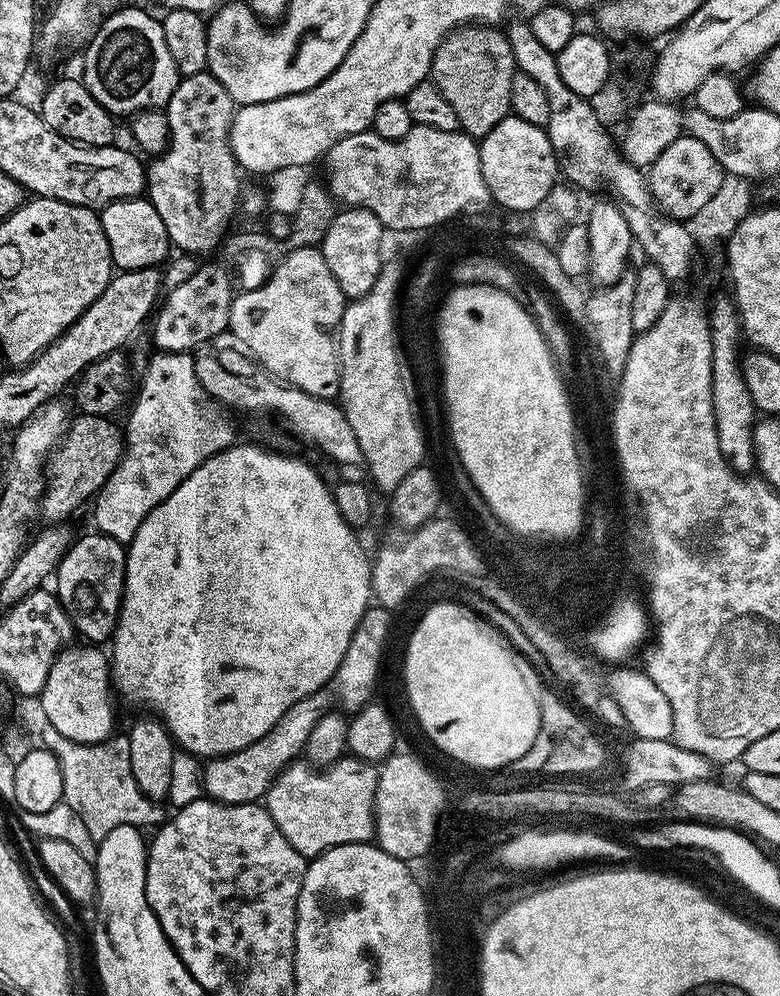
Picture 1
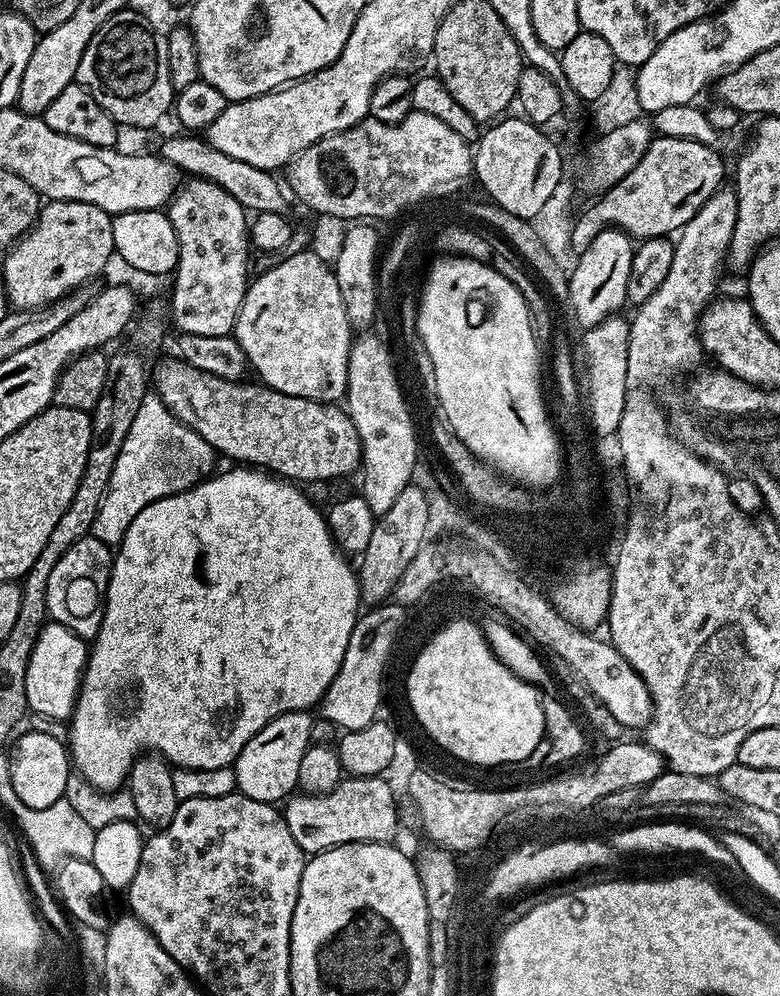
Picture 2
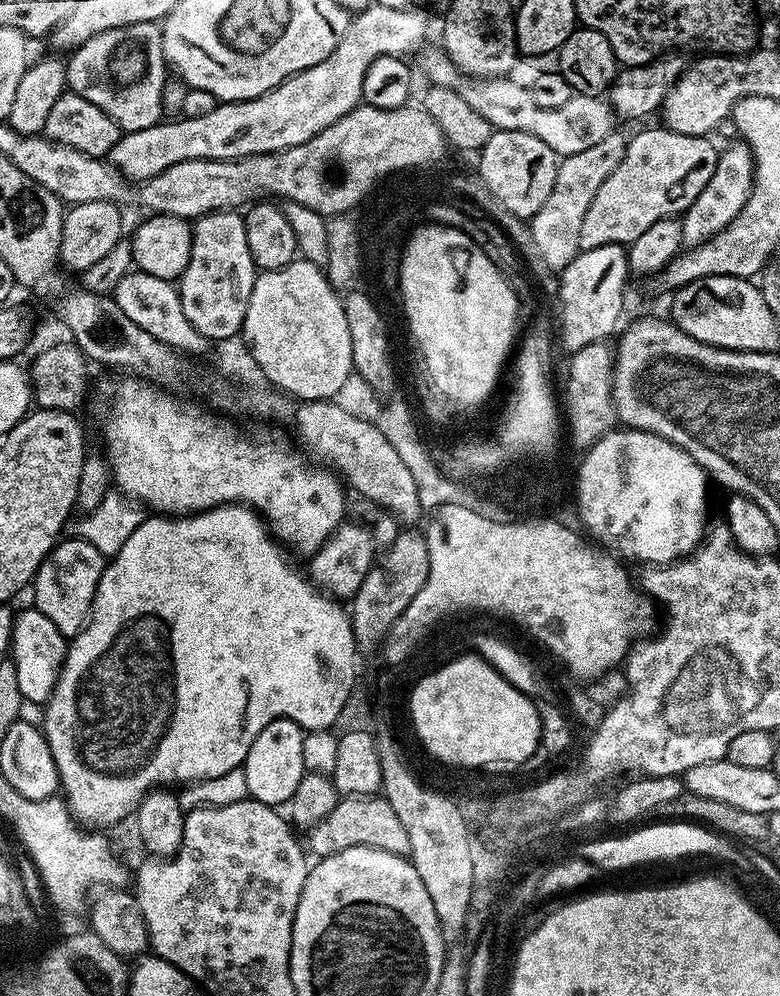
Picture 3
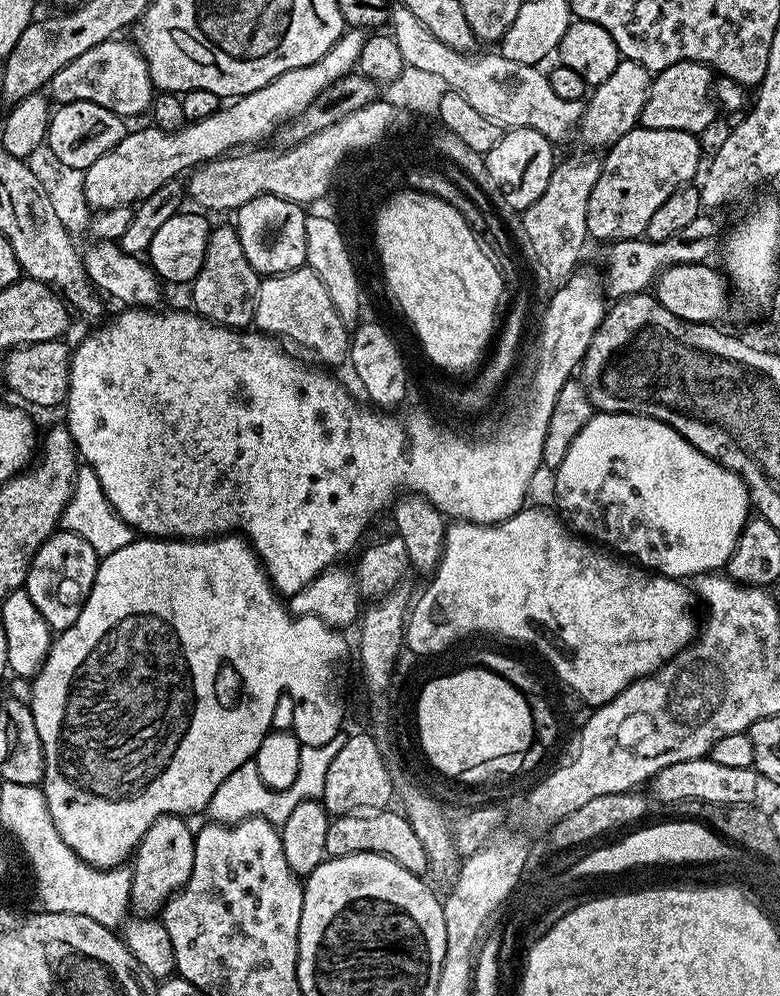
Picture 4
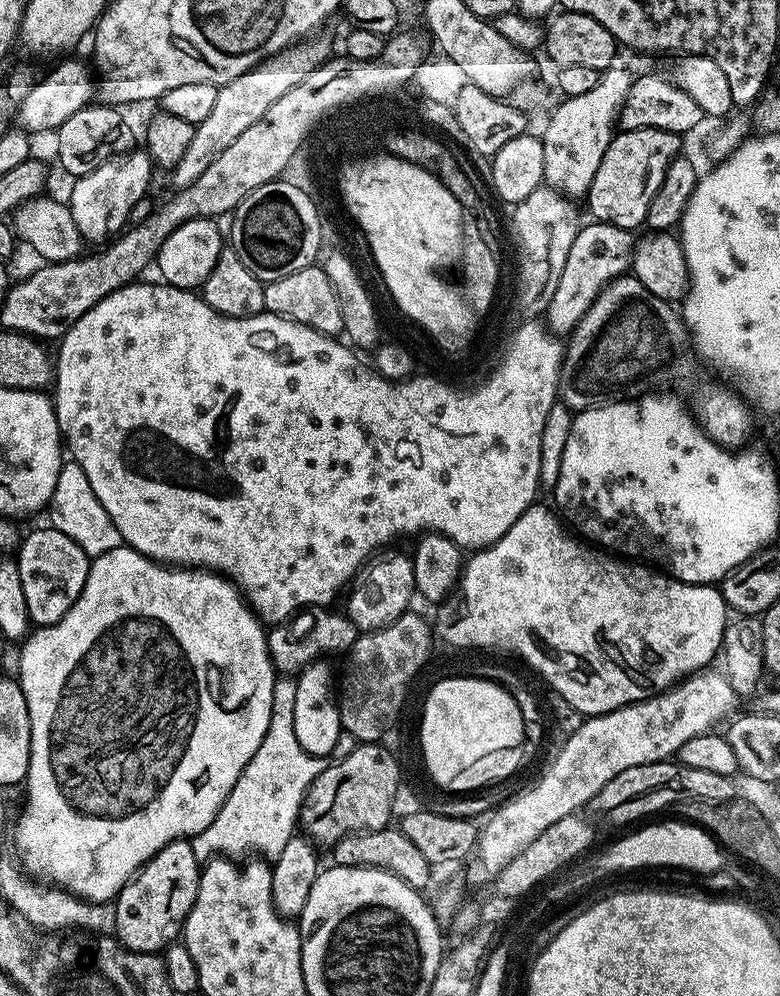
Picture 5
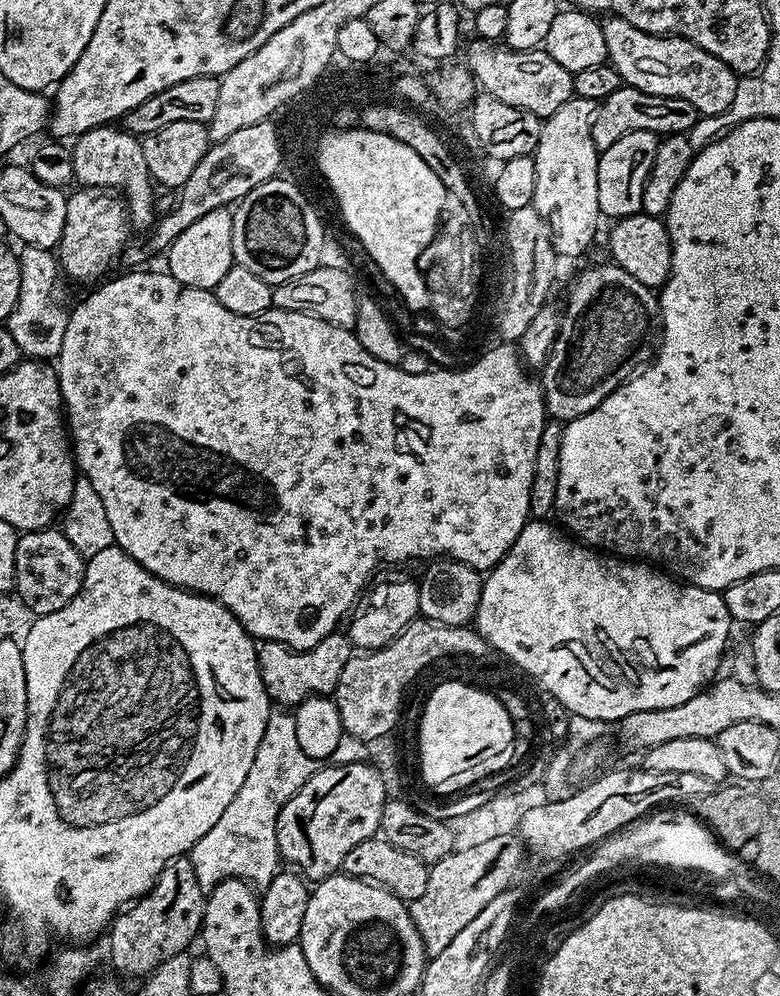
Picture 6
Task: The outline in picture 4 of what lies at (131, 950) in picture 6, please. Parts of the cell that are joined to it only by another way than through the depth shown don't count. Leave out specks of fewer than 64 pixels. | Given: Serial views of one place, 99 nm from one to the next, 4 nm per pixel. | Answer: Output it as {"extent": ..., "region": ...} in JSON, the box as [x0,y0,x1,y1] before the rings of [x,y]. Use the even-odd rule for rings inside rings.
{"extent":[131,816,194,917],"region":[[[163,816],[146,830],[134,853],[132,869],[131,911],[137,917],[155,917],[171,896],[186,886],[190,870],[194,870],[194,828],[182,816]]]}

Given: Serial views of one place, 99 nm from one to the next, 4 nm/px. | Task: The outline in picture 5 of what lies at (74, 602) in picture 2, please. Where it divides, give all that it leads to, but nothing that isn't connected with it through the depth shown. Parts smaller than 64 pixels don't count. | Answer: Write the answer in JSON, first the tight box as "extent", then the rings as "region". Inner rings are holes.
{"extent":[14,526,90,626],"region":[[[44,526],[34,529],[25,540],[23,537],[19,541],[14,559],[18,574],[22,574],[22,594],[26,594],[29,621],[36,626],[57,624],[74,606],[86,586],[90,557],[78,542],[66,538],[66,534],[51,526]]]}

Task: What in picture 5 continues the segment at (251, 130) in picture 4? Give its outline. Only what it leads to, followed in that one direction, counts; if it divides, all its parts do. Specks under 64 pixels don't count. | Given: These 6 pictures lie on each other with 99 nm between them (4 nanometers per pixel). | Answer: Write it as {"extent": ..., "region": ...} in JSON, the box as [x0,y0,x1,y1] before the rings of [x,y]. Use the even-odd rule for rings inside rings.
{"extent":[67,150,154,245],"region":[[[129,150],[120,156],[114,156],[90,174],[75,177],[73,193],[70,194],[67,206],[74,214],[74,226],[78,226],[85,241],[92,243],[93,240],[100,245],[111,241],[129,223],[128,215],[132,208],[138,207],[140,199],[147,194],[148,187],[152,184],[152,172],[154,173],[152,157],[147,151],[136,151]]]}

